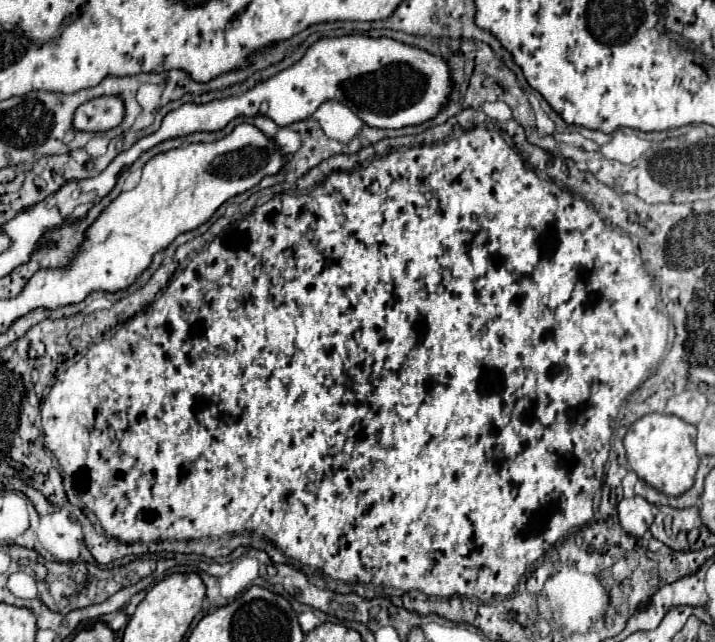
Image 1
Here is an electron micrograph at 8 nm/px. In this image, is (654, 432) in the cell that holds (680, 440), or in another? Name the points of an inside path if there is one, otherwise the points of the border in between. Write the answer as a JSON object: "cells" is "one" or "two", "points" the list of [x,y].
{"cells":"one","points":[[667,434]]}

